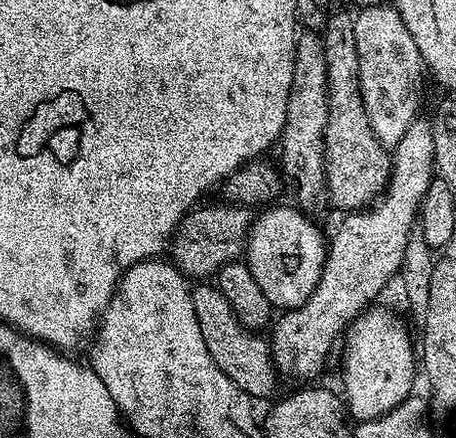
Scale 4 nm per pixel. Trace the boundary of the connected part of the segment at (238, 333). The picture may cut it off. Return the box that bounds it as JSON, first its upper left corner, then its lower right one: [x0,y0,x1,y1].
[191,285,277,400]

